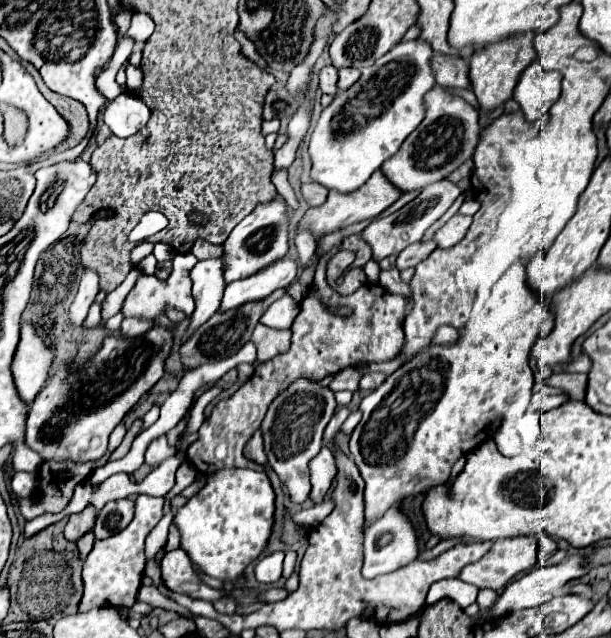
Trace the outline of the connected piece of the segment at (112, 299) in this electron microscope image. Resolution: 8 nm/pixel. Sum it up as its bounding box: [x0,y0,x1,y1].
[101,268,139,322]

